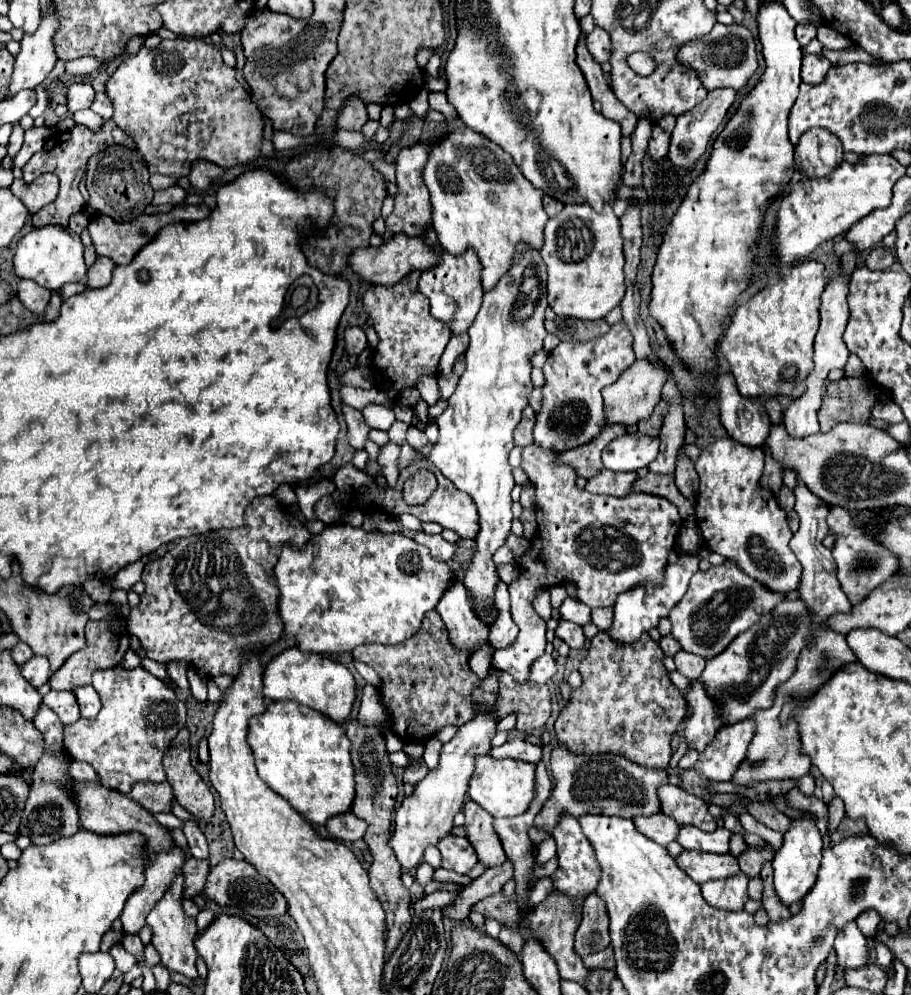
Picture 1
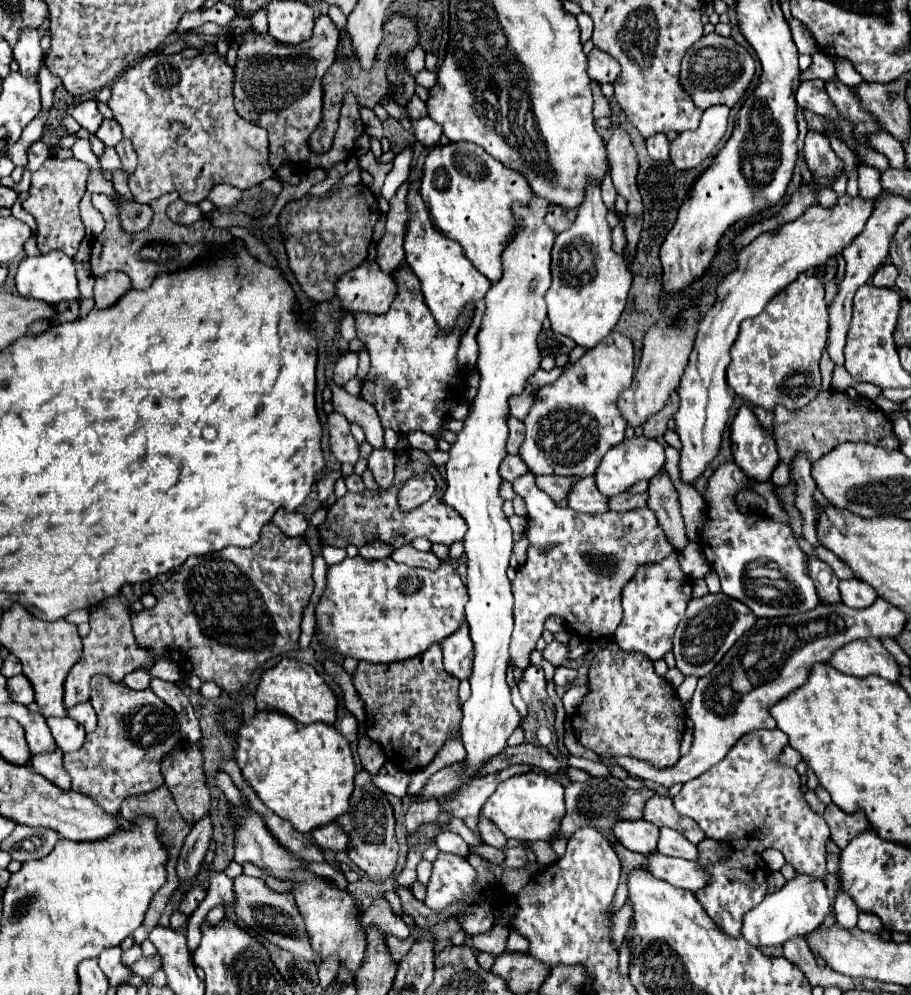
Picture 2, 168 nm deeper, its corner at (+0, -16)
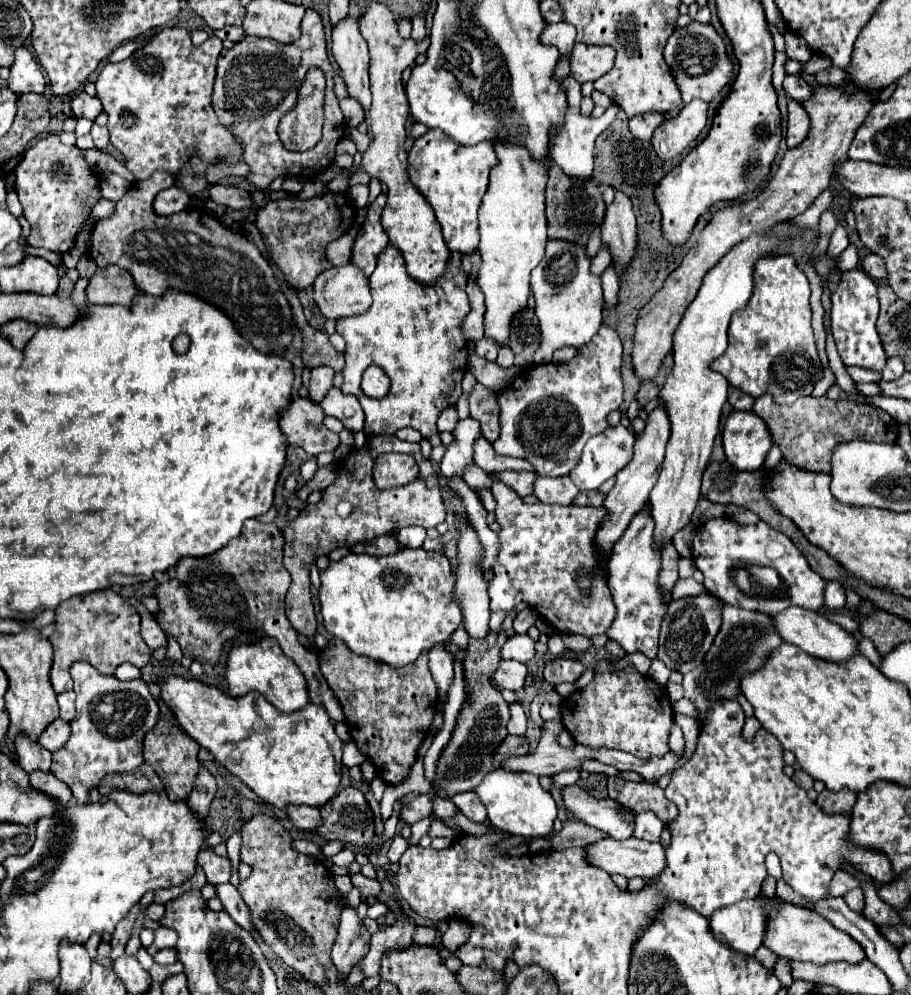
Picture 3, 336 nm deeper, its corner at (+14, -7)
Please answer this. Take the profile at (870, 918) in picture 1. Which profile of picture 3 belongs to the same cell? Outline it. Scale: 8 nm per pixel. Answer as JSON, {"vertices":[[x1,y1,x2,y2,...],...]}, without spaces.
{"vertices":[[857,887,857,889,851,889,845,897,845,903,853,909,853,911,857,911,857,913,861,913,863,911,863,907,865,907,865,897,863,897,863,891]]}

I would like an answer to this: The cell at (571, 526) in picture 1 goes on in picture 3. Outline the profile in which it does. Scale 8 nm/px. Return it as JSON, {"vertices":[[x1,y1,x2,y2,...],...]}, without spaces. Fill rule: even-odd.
{"vertices":[[495,481,491,487,497,499,497,523,501,525,501,549,493,565,495,577,489,581,489,595,493,611,513,613,519,603,535,609,555,631,571,631,585,637,603,635,613,623,615,605,603,573,607,555,599,551,595,535,607,519,605,507,579,507,579,505,529,505,517,491],[589,569,591,587,581,589,577,571]]}

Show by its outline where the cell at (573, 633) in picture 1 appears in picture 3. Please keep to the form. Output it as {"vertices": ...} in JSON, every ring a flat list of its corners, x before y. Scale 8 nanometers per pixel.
{"vertices":[[513,635,511,639,507,639,501,655,503,659,517,659,527,663,535,657,535,641,529,635]]}

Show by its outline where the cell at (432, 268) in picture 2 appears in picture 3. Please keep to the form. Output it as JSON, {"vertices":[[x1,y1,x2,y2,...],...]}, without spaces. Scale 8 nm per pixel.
{"vertices":[[379,3,369,5,367,13,359,21,359,27,361,27,361,35,369,43,369,53,371,53,369,77,371,77,373,103,369,109,369,117,371,117,371,131,375,137,371,141,371,147,363,153,363,161,357,169,343,169,337,163,333,163,319,177,323,183,329,183,335,175,345,175,345,173,351,175,355,171,365,171,369,177,383,181,387,185,387,195,389,195,387,207,383,211,383,229,387,231,391,245,395,245,401,251,407,265,407,273,423,285,435,285,447,273,451,253,445,247,441,227,433,215,433,209,425,203,425,197,421,197,421,193,413,187,413,183,409,183,407,153,403,147,409,105,401,81,403,69,413,65,419,53,427,51,429,39,421,43,413,39,401,39,391,11]]}

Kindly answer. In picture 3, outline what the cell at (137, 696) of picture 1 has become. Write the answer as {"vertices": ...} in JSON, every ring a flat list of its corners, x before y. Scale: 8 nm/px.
{"vertices":[[77,661,71,667,77,693,77,715,71,721,69,741,53,753,51,773,69,785,75,805,89,803,89,791,109,773,135,771,145,763,143,739,159,721,159,705,143,679,119,681,99,673,91,663]]}

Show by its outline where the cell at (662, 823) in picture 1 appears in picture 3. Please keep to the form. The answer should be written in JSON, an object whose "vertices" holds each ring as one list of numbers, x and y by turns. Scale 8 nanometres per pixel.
{"vertices":[[569,785,563,789,563,801,577,819,607,833,613,839,629,839,635,831,635,813,611,797,595,799,589,797,581,787]]}

